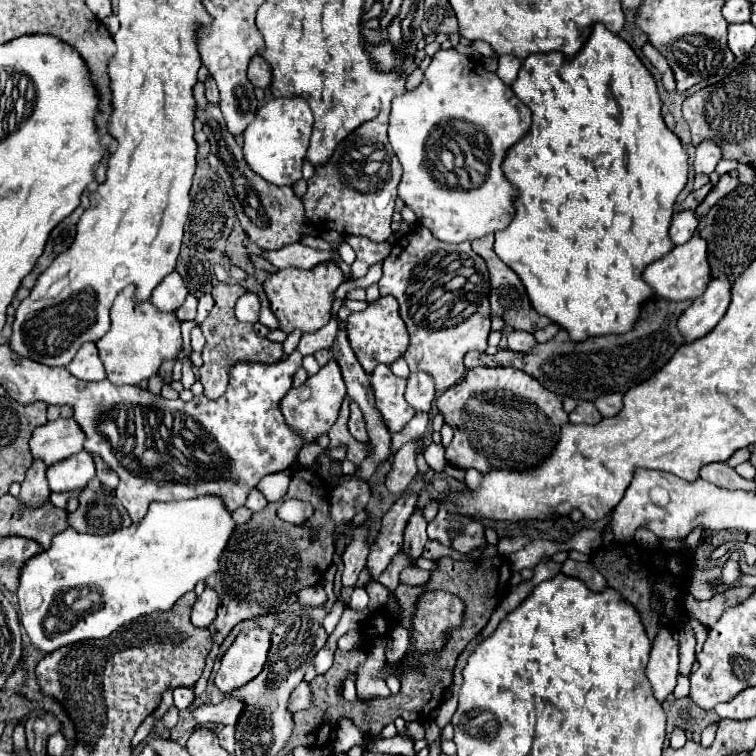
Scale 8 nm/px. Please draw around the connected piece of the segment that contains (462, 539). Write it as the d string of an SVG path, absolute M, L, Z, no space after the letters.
M467 521L463 527L463 533L453 539L453 549L461 555L469 555L475 549L481 549L485 545L485 531L483 525L477 521Z

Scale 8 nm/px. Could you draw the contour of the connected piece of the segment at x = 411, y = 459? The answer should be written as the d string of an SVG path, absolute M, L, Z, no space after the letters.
M407 441L393 457L391 461L391 471L387 475L385 485L389 487L391 493L405 493L407 485L411 483L411 479L417 473L417 463L415 457L419 453L417 441Z

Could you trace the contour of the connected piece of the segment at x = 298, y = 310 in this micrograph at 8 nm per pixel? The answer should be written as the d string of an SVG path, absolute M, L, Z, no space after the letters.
M321 263L313 269L281 269L263 283L263 289L269 297L271 311L275 313L279 321L279 329L283 333L291 333L295 329L303 333L315 333L331 319L331 305L333 305L333 293L335 289L345 281L343 271L335 263Z

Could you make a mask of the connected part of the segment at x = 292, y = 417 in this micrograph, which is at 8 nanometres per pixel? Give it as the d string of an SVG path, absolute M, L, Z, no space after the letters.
M331 359L325 367L321 367L321 371L317 375L309 377L301 387L297 387L297 389L293 387L291 391L287 391L287 395L283 397L283 403L279 407L283 411L285 423L293 431L297 431L299 437L303 437L305 445L309 445L309 443L315 443L317 437L329 433L331 425L335 423L335 419L339 415L339 407L341 407L345 393L347 391L345 391L345 383L343 383L339 365L335 363L335 359Z

